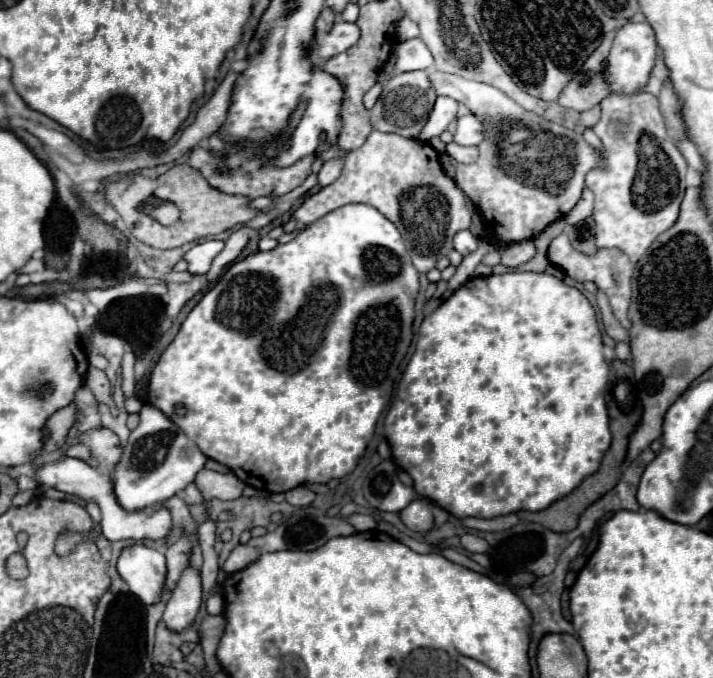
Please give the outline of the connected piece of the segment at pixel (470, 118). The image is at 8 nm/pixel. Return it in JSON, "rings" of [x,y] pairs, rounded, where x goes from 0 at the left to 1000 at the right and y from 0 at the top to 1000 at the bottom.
{"rings":[[[662,167],[645,173],[640,178],[637,208],[642,214],[673,214],[679,208],[679,184],[676,184],[676,178]]]}

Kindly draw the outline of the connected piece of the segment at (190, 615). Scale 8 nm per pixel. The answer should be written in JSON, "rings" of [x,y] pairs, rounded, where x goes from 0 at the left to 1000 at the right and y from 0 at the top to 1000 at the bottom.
{"rings":[[[264,836],[255,845],[247,869],[241,872],[238,886],[233,889],[227,916],[238,931],[255,934],[272,919],[281,892],[283,892],[281,845],[272,836]]]}

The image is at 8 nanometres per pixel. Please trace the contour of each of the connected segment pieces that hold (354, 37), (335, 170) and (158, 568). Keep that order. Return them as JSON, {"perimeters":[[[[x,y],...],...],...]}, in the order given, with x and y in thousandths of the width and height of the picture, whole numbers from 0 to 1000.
{"perimeters":[[[[477,31],[466,40],[463,49],[449,49],[435,66],[435,81],[449,87],[463,87],[485,72],[491,72],[505,58],[505,43],[499,34]]],[[[468,232],[463,237],[457,237],[446,255],[446,273],[449,276],[457,276],[463,270],[468,270],[474,264],[474,255],[480,252],[480,235]]],[[[191,801],[171,813],[165,845],[202,892],[216,892],[230,872],[233,822],[222,810]]]]}

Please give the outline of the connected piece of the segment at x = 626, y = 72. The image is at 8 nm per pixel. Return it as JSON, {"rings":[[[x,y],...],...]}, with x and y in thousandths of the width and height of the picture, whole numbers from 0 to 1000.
{"rings":[[[881,31],[878,37],[872,37],[858,60],[858,72],[853,81],[853,93],[850,93],[850,122],[856,128],[858,137],[867,140],[892,140],[898,137],[912,117],[917,90],[920,90],[920,55],[917,46],[909,34],[889,34]]]}

